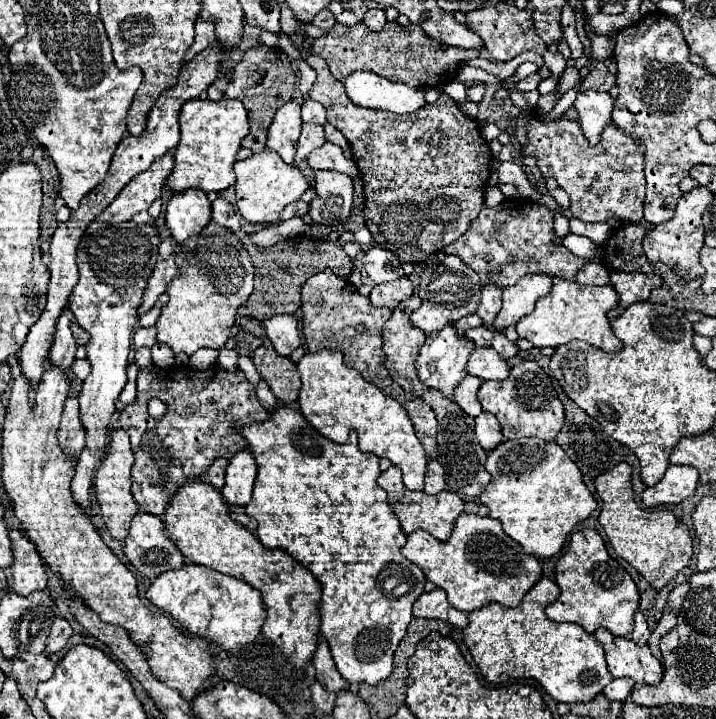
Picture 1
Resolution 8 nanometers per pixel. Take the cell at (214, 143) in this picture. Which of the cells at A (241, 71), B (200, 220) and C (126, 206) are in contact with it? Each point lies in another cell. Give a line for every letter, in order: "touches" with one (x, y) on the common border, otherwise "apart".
A: touches (232, 99)
B: touches (192, 188)
C: touches (171, 170)

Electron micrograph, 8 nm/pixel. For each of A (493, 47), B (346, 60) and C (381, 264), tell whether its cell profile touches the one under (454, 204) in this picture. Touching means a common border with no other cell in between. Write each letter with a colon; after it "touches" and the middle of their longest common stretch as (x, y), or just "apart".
A: apart
B: touches (326, 64)
C: touches (391, 250)

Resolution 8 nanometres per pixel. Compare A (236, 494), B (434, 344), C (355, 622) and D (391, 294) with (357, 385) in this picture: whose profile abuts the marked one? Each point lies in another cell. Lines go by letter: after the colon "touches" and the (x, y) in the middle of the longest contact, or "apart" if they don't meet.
A: apart
B: apart
C: touches (333, 440)
D: apart

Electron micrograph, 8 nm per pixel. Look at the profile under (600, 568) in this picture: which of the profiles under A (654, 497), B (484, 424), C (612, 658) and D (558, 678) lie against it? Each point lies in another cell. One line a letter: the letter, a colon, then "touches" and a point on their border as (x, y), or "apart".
A: apart
B: apart
C: touches (610, 632)
D: touches (563, 622)

